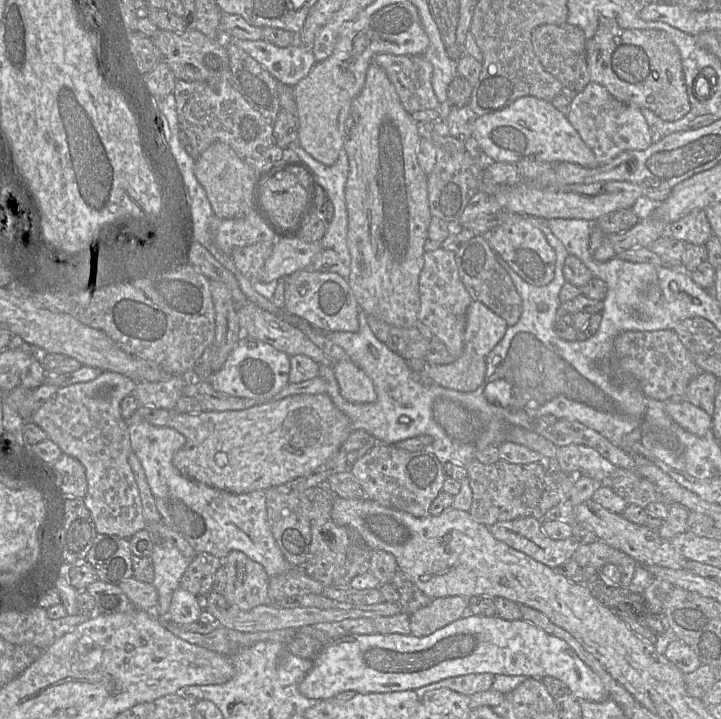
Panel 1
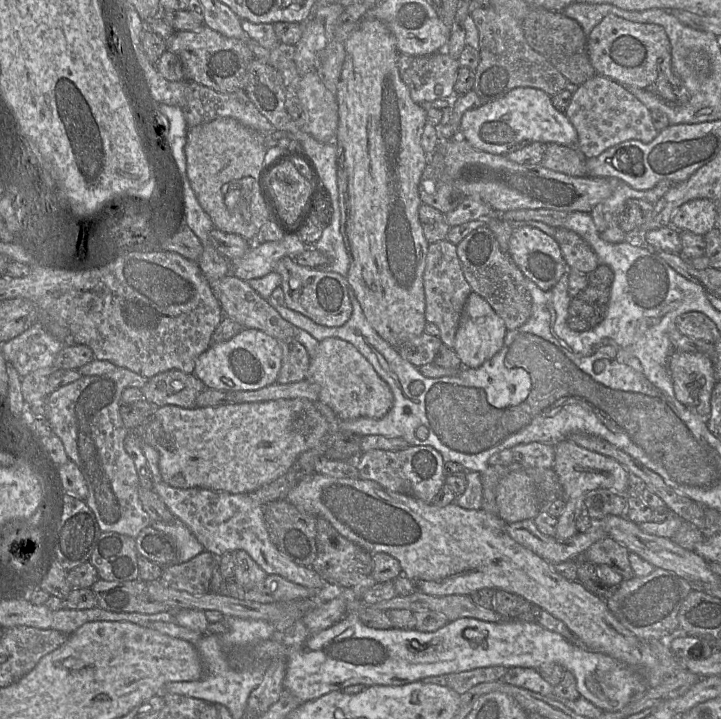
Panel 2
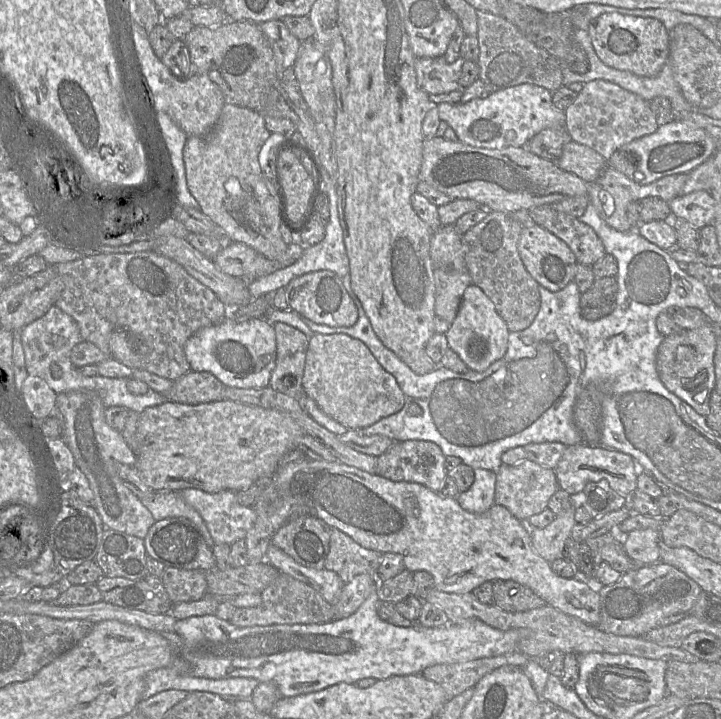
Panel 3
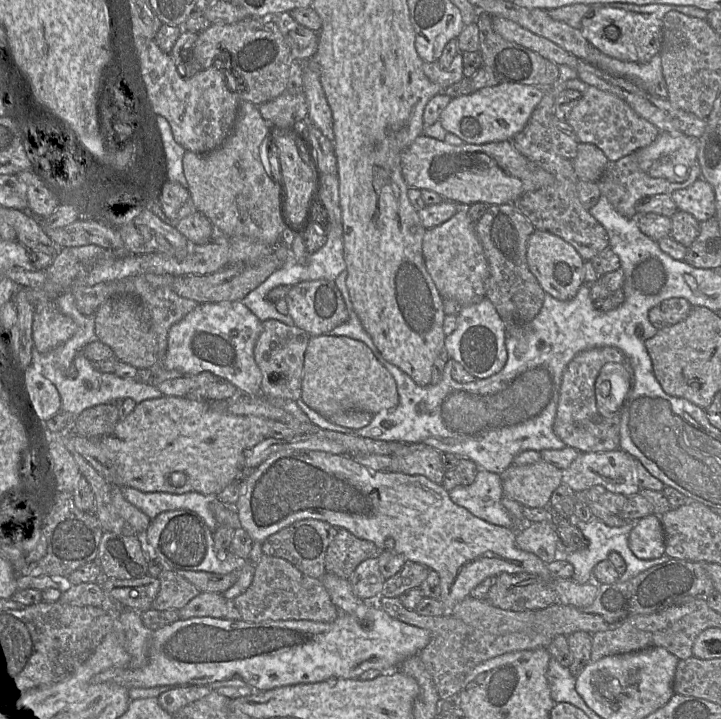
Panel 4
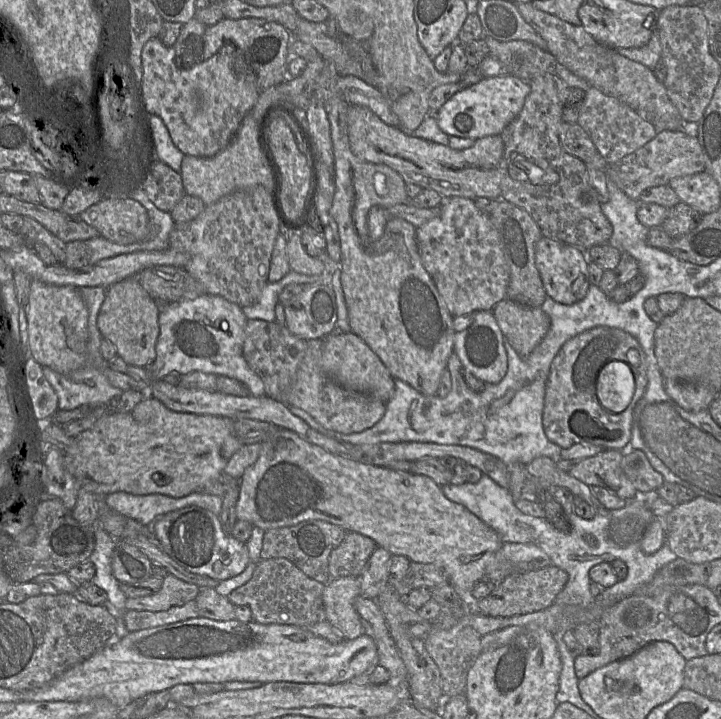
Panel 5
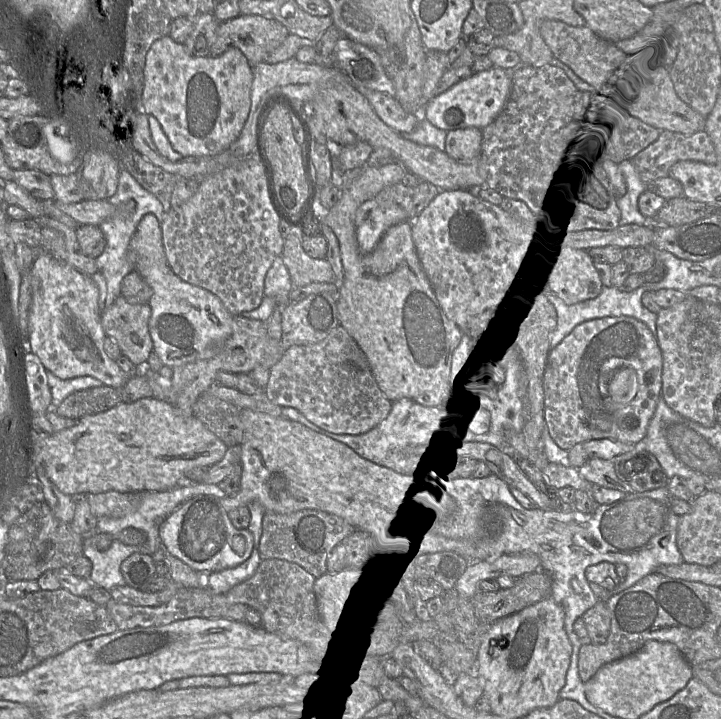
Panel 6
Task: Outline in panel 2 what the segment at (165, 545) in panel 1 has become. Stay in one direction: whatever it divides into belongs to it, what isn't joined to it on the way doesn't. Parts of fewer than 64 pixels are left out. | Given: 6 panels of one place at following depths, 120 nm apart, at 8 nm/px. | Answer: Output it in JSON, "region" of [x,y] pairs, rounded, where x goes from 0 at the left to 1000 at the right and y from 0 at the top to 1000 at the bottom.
{"region":[[[245,720],[240,722],[236,727],[223,725],[211,726],[209,732],[226,741],[241,758],[244,777],[239,786],[261,782],[284,766],[280,757],[259,732]]]}

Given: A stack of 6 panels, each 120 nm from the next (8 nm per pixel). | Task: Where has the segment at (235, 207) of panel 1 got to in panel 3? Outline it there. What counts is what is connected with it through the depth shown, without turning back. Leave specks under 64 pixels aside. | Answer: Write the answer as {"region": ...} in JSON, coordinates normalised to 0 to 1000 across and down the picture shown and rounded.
{"region":[[[312,145],[307,159],[284,189],[262,189],[254,206],[254,223],[259,259],[277,287],[282,298],[288,300],[313,325],[322,337],[337,338],[358,353],[383,362],[393,356],[399,341],[388,327],[386,277],[376,250],[365,241],[359,228],[359,211],[374,189],[366,171],[366,160],[341,149]]]}

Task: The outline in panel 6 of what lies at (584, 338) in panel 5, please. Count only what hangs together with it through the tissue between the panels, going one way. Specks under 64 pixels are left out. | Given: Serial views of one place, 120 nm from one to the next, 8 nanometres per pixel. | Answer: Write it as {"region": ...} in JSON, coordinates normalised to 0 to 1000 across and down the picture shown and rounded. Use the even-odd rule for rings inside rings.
{"region":[[[872,439],[836,441],[810,446],[795,456],[795,459],[781,470],[781,473],[767,485],[759,495],[759,502],[753,519],[753,542],[755,542],[755,584],[757,595],[766,612],[779,624],[789,626],[802,616],[810,616],[822,611],[847,611],[867,616],[883,616],[889,613],[897,601],[900,587],[907,576],[913,555],[917,549],[917,520],[918,520],[918,492],[913,481],[910,467],[904,465],[902,458],[892,448]],[[860,512],[874,512],[879,515],[885,541],[878,555],[861,562],[849,555],[845,548],[843,534],[852,519]]]}

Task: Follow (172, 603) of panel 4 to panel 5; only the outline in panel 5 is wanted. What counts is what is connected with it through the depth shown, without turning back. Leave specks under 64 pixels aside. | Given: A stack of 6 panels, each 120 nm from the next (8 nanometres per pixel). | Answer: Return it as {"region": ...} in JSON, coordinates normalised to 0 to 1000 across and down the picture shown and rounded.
{"region":[[[232,798],[222,821],[211,828],[176,832],[175,848],[229,850],[243,843],[252,843],[273,832],[277,816]]]}

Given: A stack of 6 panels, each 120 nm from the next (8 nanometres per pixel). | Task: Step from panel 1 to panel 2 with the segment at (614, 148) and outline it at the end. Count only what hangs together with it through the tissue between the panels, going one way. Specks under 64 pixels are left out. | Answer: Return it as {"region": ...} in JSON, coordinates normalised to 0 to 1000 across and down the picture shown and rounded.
{"region":[[[824,104],[803,120],[784,160],[800,184],[800,207],[811,220],[829,218],[842,207],[872,195],[900,199],[913,186],[902,153],[867,120],[834,104]]]}

